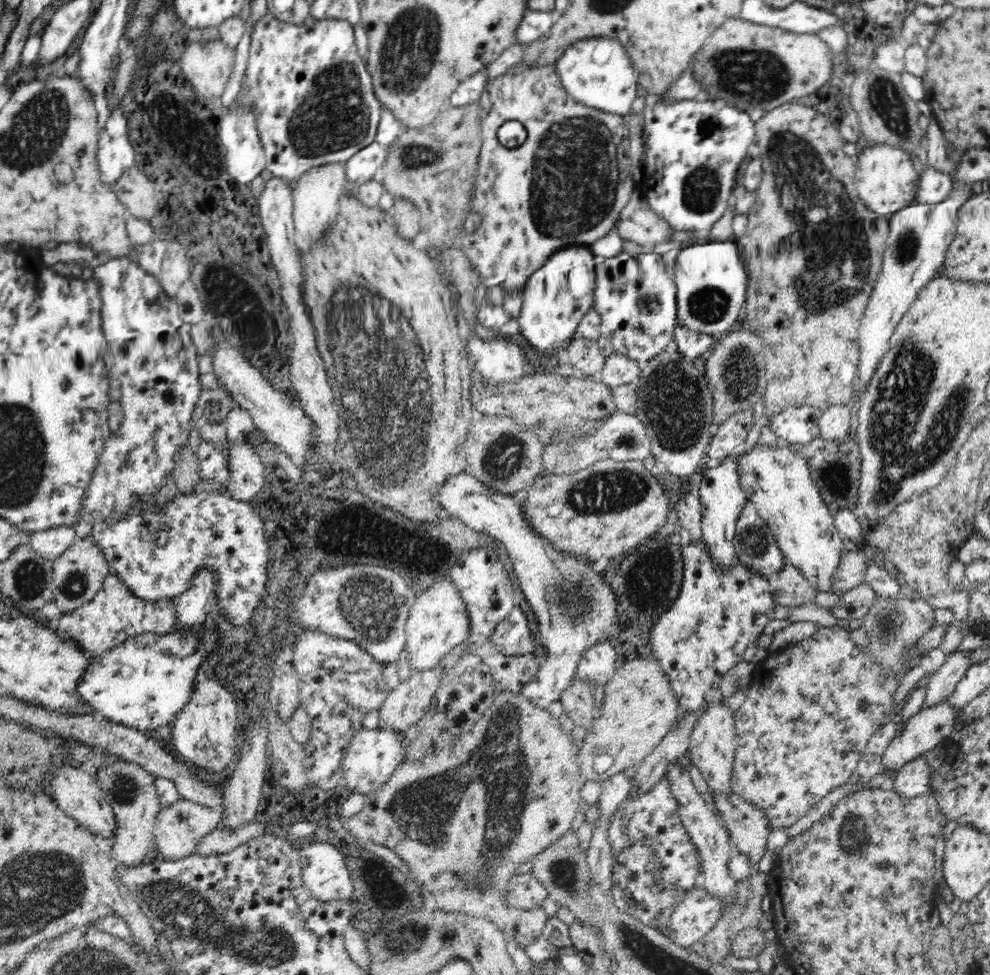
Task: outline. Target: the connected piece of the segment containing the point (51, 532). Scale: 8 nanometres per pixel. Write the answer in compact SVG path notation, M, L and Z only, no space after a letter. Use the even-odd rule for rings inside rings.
M59 526L45 531L38 531L30 535L31 547L47 559L55 559L72 545L78 536L74 526Z

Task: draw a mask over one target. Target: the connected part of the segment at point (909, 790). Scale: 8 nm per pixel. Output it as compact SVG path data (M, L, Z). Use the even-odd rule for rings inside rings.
M918 754L903 764L894 779L894 789L904 797L913 797L931 788L932 768L924 755Z

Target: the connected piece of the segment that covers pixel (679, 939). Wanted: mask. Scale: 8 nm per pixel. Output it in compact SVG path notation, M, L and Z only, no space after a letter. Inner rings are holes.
M695 887L684 893L684 896L676 903L667 920L669 930L665 929L664 934L674 944L688 949L694 942L698 942L700 938L712 930L720 916L722 916L721 902L717 898L712 898L704 888Z

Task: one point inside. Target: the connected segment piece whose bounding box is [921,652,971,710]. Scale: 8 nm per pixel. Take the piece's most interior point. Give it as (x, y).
(939, 688)

